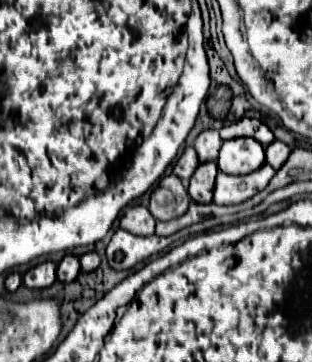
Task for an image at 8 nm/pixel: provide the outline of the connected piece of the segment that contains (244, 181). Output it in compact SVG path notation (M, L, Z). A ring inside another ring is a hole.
M264 163L258 171L252 171L248 175L228 175L220 171L214 187L214 203L216 205L242 203L254 197L258 191L262 191L270 183L274 173L276 171L268 163Z

